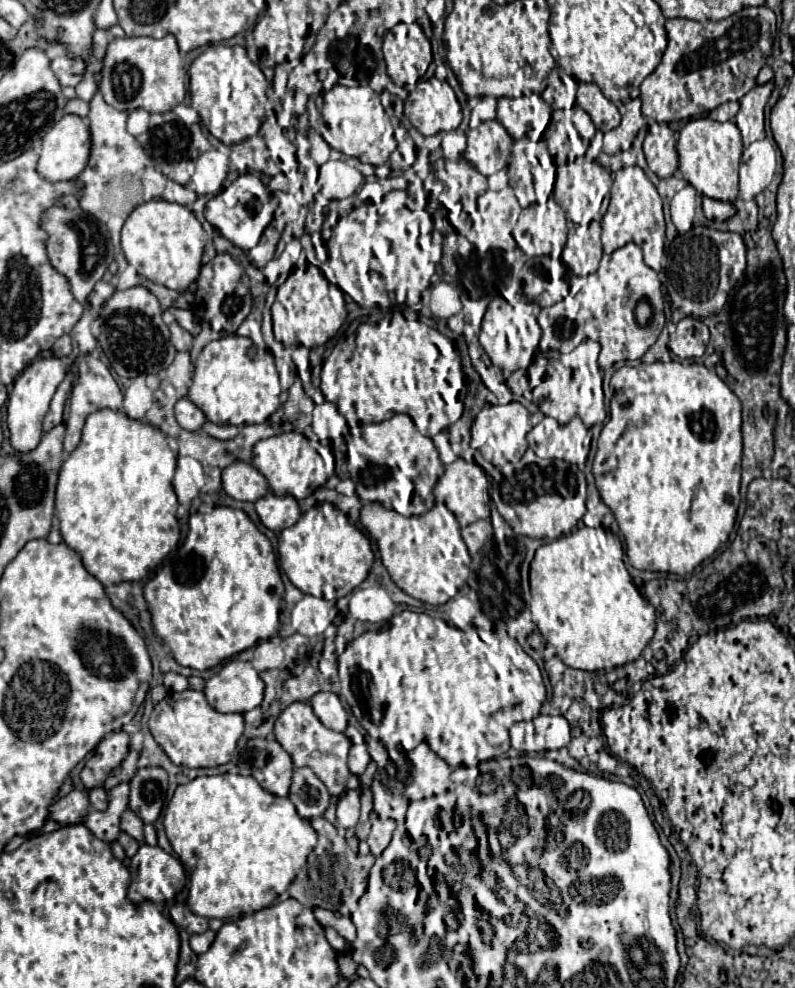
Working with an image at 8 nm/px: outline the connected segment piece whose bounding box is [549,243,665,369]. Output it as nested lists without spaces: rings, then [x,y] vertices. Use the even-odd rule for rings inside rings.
[[[627,243],[625,247],[613,251],[611,255],[603,255],[599,269],[589,277],[573,275],[569,280],[568,296],[549,307],[549,350],[558,349],[561,353],[568,353],[575,347],[573,345],[575,334],[568,339],[557,338],[553,328],[559,318],[567,318],[577,323],[583,329],[585,339],[601,343],[601,353],[599,353],[601,369],[609,369],[619,361],[641,359],[649,351],[649,347],[657,341],[665,325],[659,275],[649,265],[643,263],[641,249],[635,243]],[[641,299],[647,299],[653,309],[653,317],[647,321],[647,325],[639,325],[635,317],[635,307]],[[575,315],[577,319],[573,321]]]

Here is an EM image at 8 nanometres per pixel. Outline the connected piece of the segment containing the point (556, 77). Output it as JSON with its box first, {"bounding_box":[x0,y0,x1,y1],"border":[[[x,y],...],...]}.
{"bounding_box":[543,67,577,109],"border":[[[557,67],[547,83],[547,89],[543,91],[543,99],[553,107],[553,109],[571,109],[575,105],[575,95],[577,83],[575,81],[563,81],[561,79],[561,69]]]}

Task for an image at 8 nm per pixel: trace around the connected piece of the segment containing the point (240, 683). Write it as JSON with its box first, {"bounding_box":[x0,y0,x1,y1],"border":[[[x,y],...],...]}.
{"bounding_box":[205,659,263,713],"border":[[[231,659],[205,683],[205,697],[219,713],[245,713],[263,701],[263,687],[249,661]]]}

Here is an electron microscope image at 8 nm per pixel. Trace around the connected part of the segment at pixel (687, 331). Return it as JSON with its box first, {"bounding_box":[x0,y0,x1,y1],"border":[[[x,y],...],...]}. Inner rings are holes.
{"bounding_box":[669,317,709,359],"border":[[[685,317],[671,331],[669,349],[681,359],[687,359],[687,357],[697,359],[697,357],[701,357],[705,353],[707,343],[709,343],[707,325],[701,319]]]}

